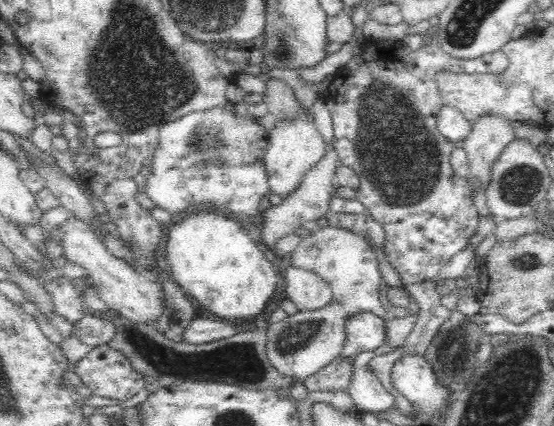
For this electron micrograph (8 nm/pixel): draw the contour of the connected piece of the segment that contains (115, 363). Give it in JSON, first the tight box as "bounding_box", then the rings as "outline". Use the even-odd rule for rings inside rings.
{"bounding_box":[74,343,145,399],"outline":[[[104,343],[87,353],[74,368],[82,380],[83,388],[89,389],[95,395],[107,398],[130,399],[145,386],[143,375],[121,353]]]}

